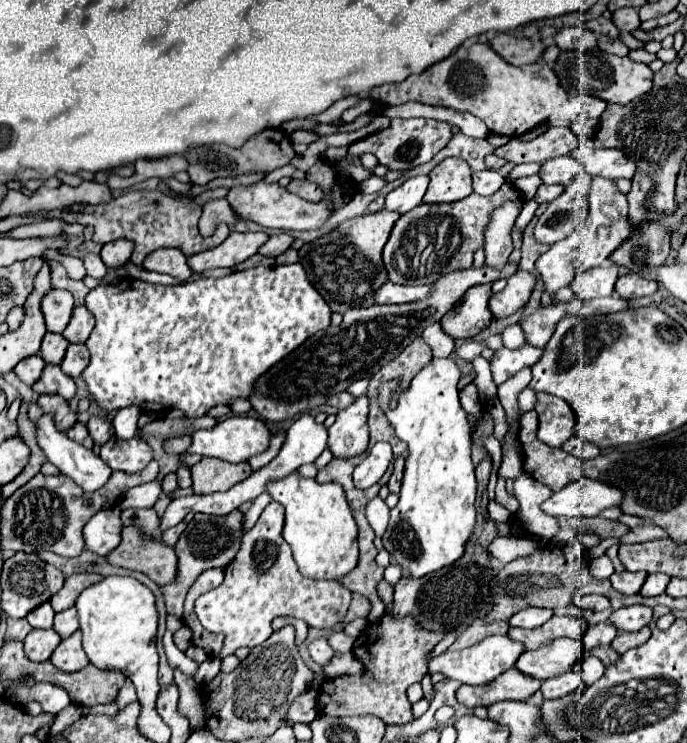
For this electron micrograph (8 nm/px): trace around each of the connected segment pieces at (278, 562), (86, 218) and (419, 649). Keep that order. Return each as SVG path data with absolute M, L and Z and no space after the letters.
M269 502L253 530L243 536L235 560L225 568L223 584L195 600L195 614L203 628L225 636L219 658L233 654L241 646L253 648L263 644L273 632L271 620L275 616L293 616L315 628L333 628L343 622L347 614L351 602L351 592L347 588L335 580L311 580L299 572L291 548L281 534L283 520L283 506L279 502Z
M129 190L123 192L121 196L113 198L111 202L103 204L73 204L63 210L39 210L39 212L29 212L31 216L45 216L51 220L63 220L63 222L77 222L83 226L93 226L93 242L97 244L107 244L119 238L131 240L135 244L131 262L141 264L147 254L159 248L177 248L181 250L187 258L203 252L207 248L219 246L227 234L229 228L227 224L217 224L217 230L211 236L201 236L197 222L201 218L201 206L195 204L193 200L183 200L183 198L171 198L165 192L159 190Z
M381 580L377 584L377 592L385 604L383 616L375 622L377 640L371 646L367 646L365 656L363 656L363 636L367 636L367 630L363 630L357 644L353 644L353 654L361 662L363 674L349 674L325 680L319 688L317 712L337 718L371 714L383 720L387 726L407 724L413 720L413 714L411 714L411 702L407 700L405 692L413 682L421 682L423 676L429 672L429 654L435 648L435 644L443 638L443 632L431 632L417 626L413 616L395 618L391 614L393 586L387 580Z

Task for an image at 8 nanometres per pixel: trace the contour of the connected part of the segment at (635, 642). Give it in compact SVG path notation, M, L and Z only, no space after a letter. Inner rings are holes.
M645 626L645 628L641 628L639 632L619 632L617 636L615 636L615 640L611 642L611 648L615 650L615 652L619 652L619 654L625 654L627 650L631 650L631 648L635 648L635 646L641 646L643 642L647 642L647 638L651 636L651 630L649 630L649 626Z

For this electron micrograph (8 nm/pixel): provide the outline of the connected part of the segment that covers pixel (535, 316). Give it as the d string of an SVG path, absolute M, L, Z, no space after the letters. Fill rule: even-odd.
M575 298L573 302L557 302L551 306L541 306L537 312L533 312L531 316L521 320L521 328L525 332L525 340L533 346L545 346L551 338L551 334L555 332L555 326L559 320L563 320L565 314L573 314L573 316L581 316L583 302L579 298Z

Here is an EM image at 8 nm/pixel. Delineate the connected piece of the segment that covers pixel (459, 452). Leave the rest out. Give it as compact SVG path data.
M433 358L411 382L409 390L399 396L395 410L387 412L389 422L401 440L409 444L409 456L405 458L405 476L401 482L399 502L389 512L389 524L383 534L385 550L395 558L395 562L413 578L435 572L451 562L455 562L471 536L475 524L475 466L471 462L471 424L459 402L457 382L461 372L451 358Z

